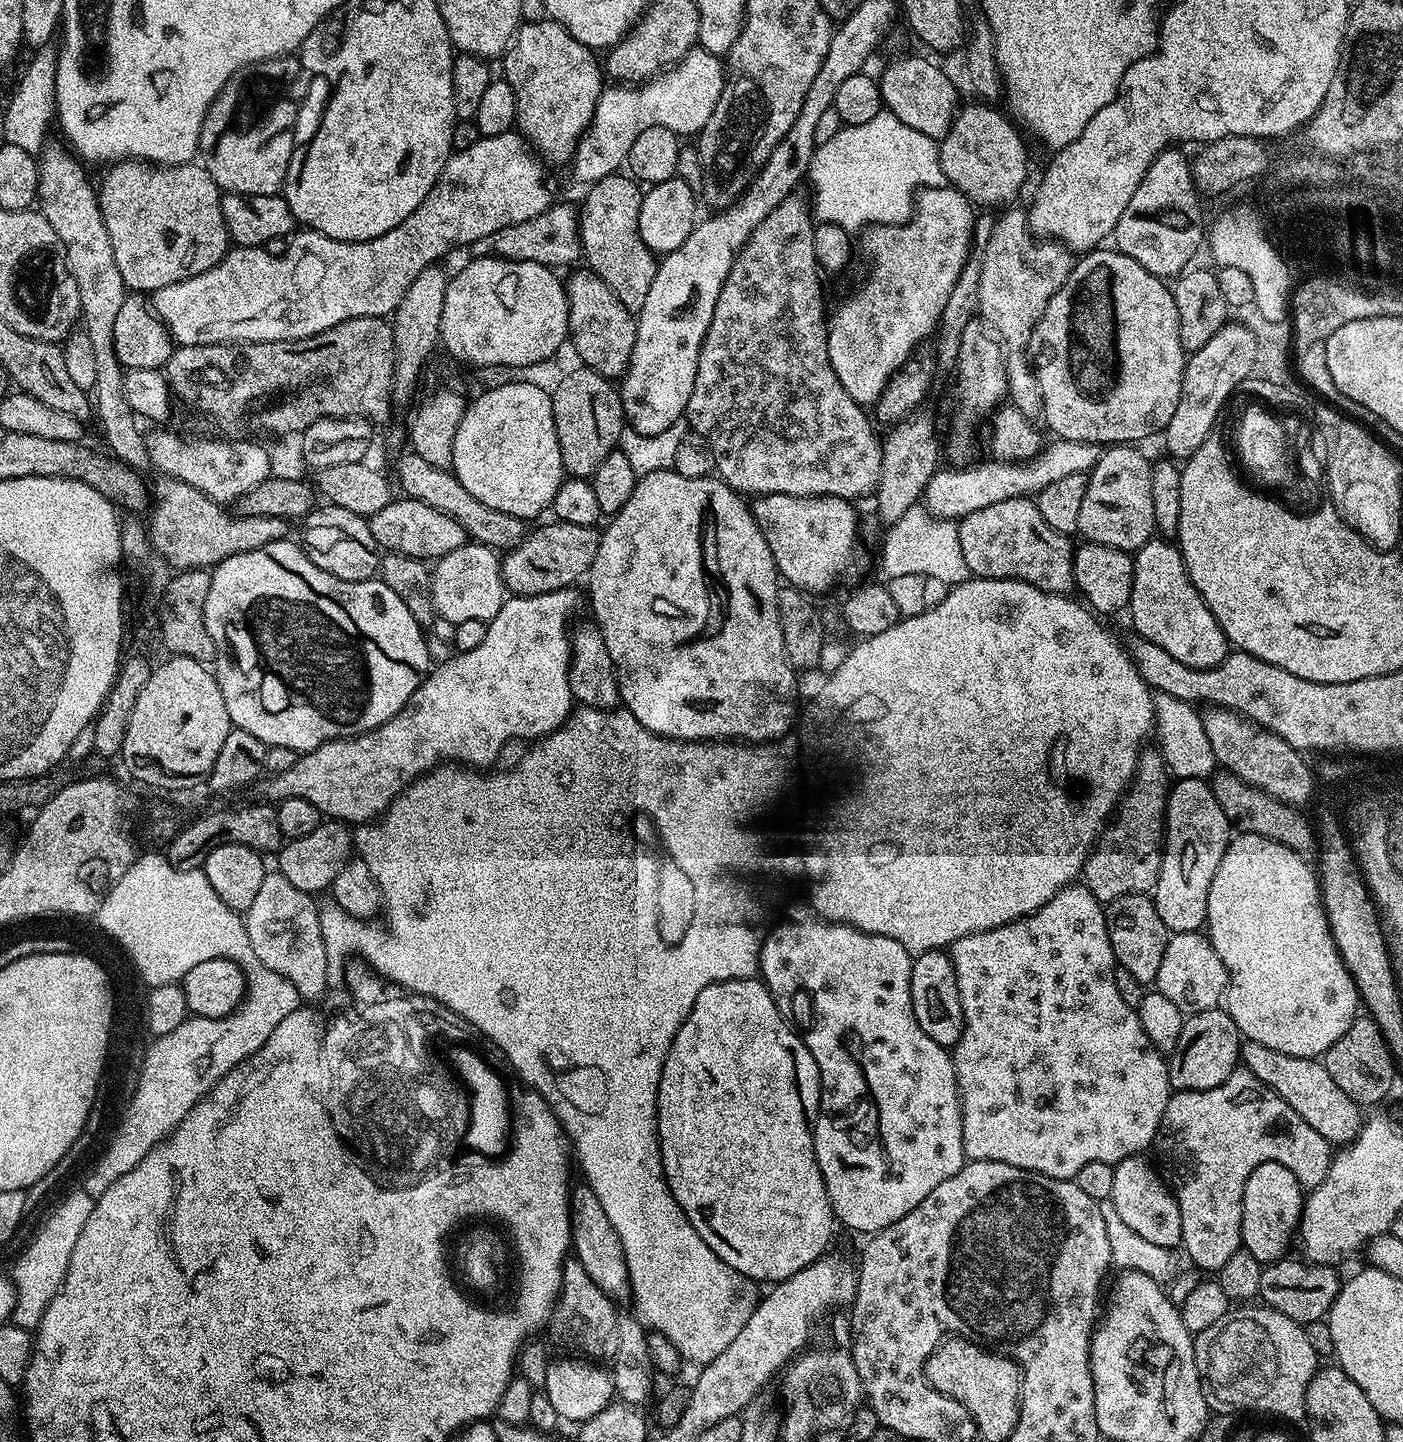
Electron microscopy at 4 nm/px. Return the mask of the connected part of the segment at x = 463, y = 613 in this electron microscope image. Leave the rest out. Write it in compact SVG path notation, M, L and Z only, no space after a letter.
M469 542L458 550L439 557L431 569L432 606L439 619L454 626L458 622L492 620L506 599L504 579L500 573L501 557L484 544Z

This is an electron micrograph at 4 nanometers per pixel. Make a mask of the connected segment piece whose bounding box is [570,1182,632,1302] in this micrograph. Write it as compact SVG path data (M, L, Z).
M587 1182L573 1187L570 1192L570 1219L572 1221L572 1248L574 1258L590 1274L594 1286L602 1290L614 1302L627 1301L632 1295L632 1284L628 1280L626 1254L622 1250L622 1242L618 1238L618 1230L610 1226L610 1218L606 1218L606 1210L602 1210L602 1202L598 1202L598 1194Z

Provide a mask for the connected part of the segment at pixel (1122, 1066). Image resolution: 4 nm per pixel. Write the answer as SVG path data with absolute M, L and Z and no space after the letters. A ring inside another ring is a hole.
M1073 882L1067 888L1058 890L1054 898L1046 902L1037 912L1031 912L994 930L982 930L958 938L950 945L954 974L958 978L958 998L964 1011L964 1029L956 1047L951 1049L956 1085L960 1091L962 1110L962 1146L968 1160L993 1160L1006 1162L1010 1166L1025 1168L1050 1178L1075 1180L1078 1170L1086 1162L1106 1162L1115 1166L1131 1156L1139 1156L1143 1148L1153 1147L1160 1131L1162 1114L1173 1091L1168 1081L1168 1066L1165 1057L1146 1038L1142 1022L1138 1022L1135 1008L1122 1000L1116 985L1114 969L1117 967L1114 950L1110 946L1110 934L1104 917L1106 908L1083 883Z

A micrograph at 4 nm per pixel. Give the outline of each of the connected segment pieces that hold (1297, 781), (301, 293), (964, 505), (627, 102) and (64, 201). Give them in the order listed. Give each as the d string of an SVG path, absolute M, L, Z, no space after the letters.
M1212 706L1207 709L1203 713L1203 718L1204 718L1204 726L1206 728L1206 739L1210 742L1210 750L1214 750L1214 758L1216 759L1217 765L1223 771L1225 772L1230 772L1232 775L1236 776L1241 780L1242 782L1246 782L1250 786L1254 786L1258 790L1262 790L1266 794L1270 794L1274 798L1278 798L1280 801L1282 801L1283 804L1290 804L1293 806L1304 806L1304 803L1307 802L1308 799L1311 798L1312 796L1312 774L1314 778L1314 772L1312 769L1312 772L1310 769L1308 769L1308 764L1303 755L1301 753L1297 752L1295 748L1291 748L1288 743L1286 743L1282 738L1278 738L1277 736L1274 735L1272 732L1266 731L1265 728L1261 728L1259 724L1253 724L1251 720L1248 719L1247 716L1239 716L1238 713L1232 712L1229 710L1229 708L1222 708L1219 706Z
M519 131L481 136L474 146L461 152L453 151L438 182L434 182L430 194L426 194L422 206L418 206L418 210L414 210L406 222L394 226L394 230L366 242L342 242L326 238L326 234L321 232L300 230L300 233L297 231L289 239L288 249L281 256L268 253L264 246L236 246L220 259L218 266L194 278L174 282L174 286L162 286L162 290L151 293L150 307L168 328L173 341L180 346L238 344L254 340L301 340L354 318L391 317L398 302L402 302L402 294L410 290L410 282L414 282L422 270L440 262L451 248L459 244L471 246L504 226L525 222L546 211L554 197L548 193L543 167L545 165Z
M1059 438L1051 441L1053 444L1045 443L1041 447L1040 453L1029 460L994 460L985 459L985 464L973 462L967 466L944 466L941 467L930 478L930 482L924 487L922 497L923 507L928 509L931 516L937 516L939 520L950 520L959 522L965 516L974 514L974 510L982 510L985 506L995 506L998 502L1006 502L1010 498L1026 496L1035 497L1037 492L1046 490L1050 482L1059 482L1061 478L1067 478L1070 474L1088 474L1092 467L1098 462L1102 451L1101 445L1091 444L1090 442L1074 442L1073 440L1062 440Z
M697 46L671 68L639 86L605 87L598 98L594 118L570 161L573 178L583 186L591 186L607 175L619 173L625 167L630 146L634 146L634 138L638 138L642 130L650 130L650 126L666 126L666 130L681 138L695 137L706 122L710 122L710 114L714 106L718 106L725 79L725 61Z
M48 146L39 153L40 181L36 191L38 211L44 215L46 222L50 222L50 226L54 226L54 234L58 234L58 238L66 250L68 268L72 272L74 282L78 282L82 330L90 338L90 346L94 346L94 359L96 369L98 369L98 374L94 377L96 383L94 389L95 419L100 419L104 440L112 447L111 455L115 459L121 460L122 463L129 464L131 468L144 470L149 467L144 432L136 429L138 417L124 397L125 369L120 367L118 358L114 354L114 321L118 318L118 310L122 307L126 289L122 282L122 273L118 271L118 262L114 262L114 246L110 246L110 234L106 234L106 222L102 218L97 189L88 181L88 176L84 173L85 165L67 147L64 148Z

